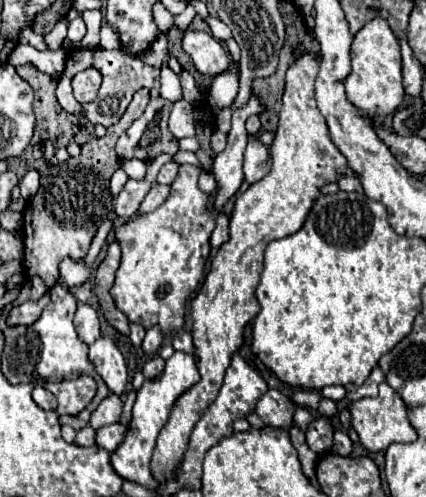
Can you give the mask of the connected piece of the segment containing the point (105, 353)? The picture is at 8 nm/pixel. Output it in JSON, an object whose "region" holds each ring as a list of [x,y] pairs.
{"region":[[[109,337],[97,339],[89,347],[89,361],[93,363],[93,367],[101,375],[101,379],[107,383],[107,387],[113,393],[121,395],[125,389],[125,383],[127,383],[127,367],[125,367],[121,351],[113,343],[113,339],[109,339]]]}

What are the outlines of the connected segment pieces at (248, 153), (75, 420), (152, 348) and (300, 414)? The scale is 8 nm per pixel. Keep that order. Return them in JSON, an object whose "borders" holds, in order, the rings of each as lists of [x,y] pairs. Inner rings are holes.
{"borders":[[[[249,141],[243,159],[243,177],[249,185],[269,173],[269,149],[261,141]]],[[[83,409],[79,415],[75,417],[61,417],[61,423],[63,425],[71,425],[73,429],[83,429],[87,423],[89,423],[89,417],[91,417],[93,409]]],[[[151,327],[151,329],[147,331],[147,335],[145,335],[145,339],[143,339],[143,345],[141,345],[143,353],[145,353],[145,355],[157,353],[159,347],[161,347],[161,341],[163,341],[163,333],[159,331],[159,327]]],[[[299,407],[297,411],[295,411],[295,425],[305,433],[307,431],[307,425],[313,421],[313,415],[307,411],[307,409],[303,409],[303,407]]]]}

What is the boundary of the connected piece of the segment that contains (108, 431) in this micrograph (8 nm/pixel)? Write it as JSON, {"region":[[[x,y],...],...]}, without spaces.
{"region":[[[113,423],[113,425],[107,425],[107,427],[101,427],[97,431],[97,445],[105,447],[107,451],[115,451],[119,447],[119,443],[123,441],[125,437],[125,427],[121,423]]]}

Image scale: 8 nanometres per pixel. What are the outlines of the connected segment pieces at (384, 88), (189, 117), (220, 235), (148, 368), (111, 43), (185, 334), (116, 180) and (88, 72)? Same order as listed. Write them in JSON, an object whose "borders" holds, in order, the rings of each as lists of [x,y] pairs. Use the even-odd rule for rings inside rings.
{"borders":[[[[377,17],[363,25],[363,29],[355,35],[351,45],[351,73],[345,77],[345,93],[347,99],[369,117],[385,117],[393,113],[405,95],[403,75],[401,75],[401,51],[399,41],[389,29],[387,21]]],[[[185,99],[175,101],[173,111],[169,115],[169,131],[181,139],[181,137],[193,137],[195,135],[195,119],[193,119],[193,105]]],[[[219,213],[219,215],[217,215],[217,225],[215,225],[213,235],[211,235],[211,247],[217,249],[217,247],[221,247],[227,239],[229,239],[229,217],[227,217],[225,213]]],[[[155,355],[155,357],[151,357],[151,359],[145,363],[143,375],[145,375],[145,379],[155,379],[155,377],[161,375],[163,369],[165,369],[165,361],[163,361],[159,355]]],[[[103,25],[103,29],[101,29],[101,43],[99,45],[103,49],[119,49],[121,41],[117,39],[117,29],[109,27],[109,25]]],[[[177,331],[173,333],[173,341],[171,341],[173,349],[175,351],[183,351],[183,353],[193,353],[195,347],[193,347],[193,339],[191,339],[191,333],[189,331]]],[[[117,169],[117,171],[111,175],[111,193],[113,193],[113,195],[119,195],[119,191],[121,191],[121,187],[125,185],[127,179],[129,179],[127,173],[125,173],[123,169]]],[[[91,67],[73,77],[73,93],[79,103],[89,103],[97,97],[97,91],[101,87],[101,73]]]]}

